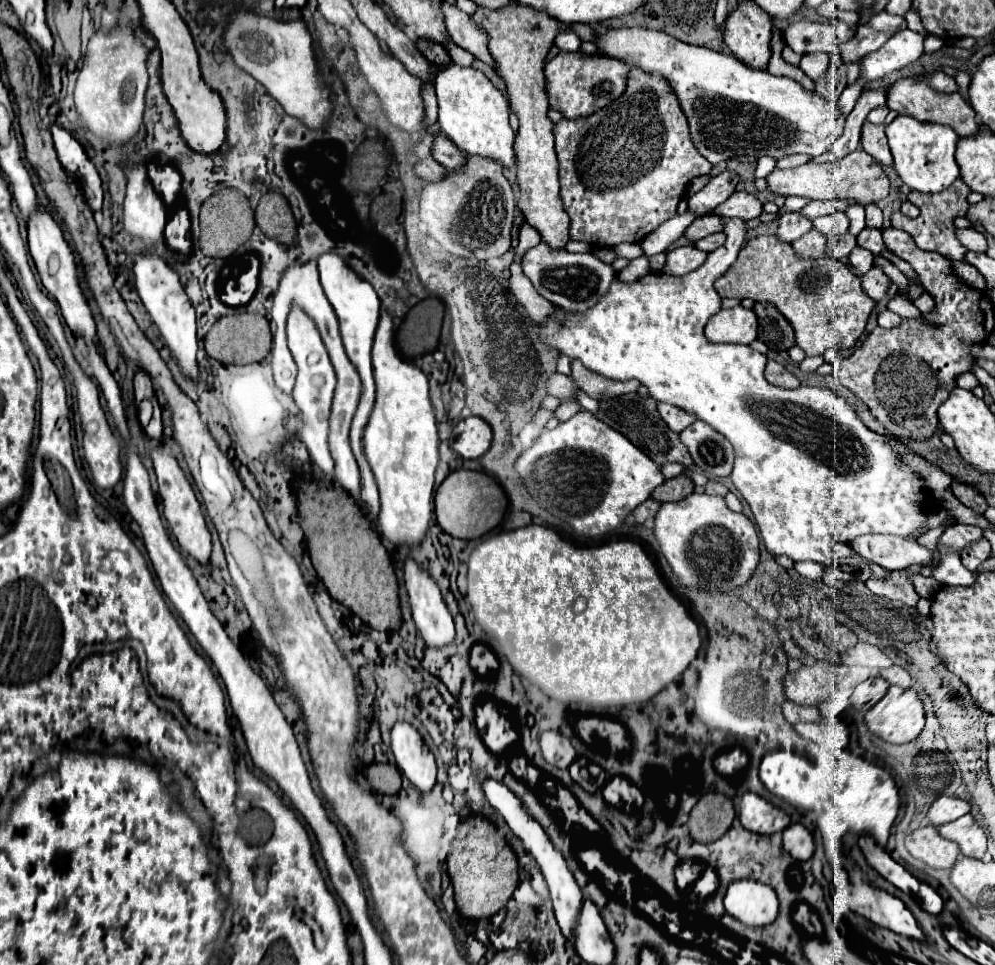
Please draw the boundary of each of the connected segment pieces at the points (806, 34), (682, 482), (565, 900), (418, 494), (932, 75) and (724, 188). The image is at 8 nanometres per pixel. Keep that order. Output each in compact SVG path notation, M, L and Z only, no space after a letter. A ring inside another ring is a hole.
M801 20L801 22L789 24L789 28L783 32L783 38L785 38L785 44L793 52L809 54L809 52L829 52L829 44L843 44L849 38L853 38L855 32L857 32L857 24L851 26L847 22L809 22L809 20Z
M679 474L671 480L665 480L655 492L653 492L653 500L659 500L659 502L675 502L675 500L681 500L685 498L687 494L691 494L695 490L695 484L693 480L687 476L687 474Z
M485 778L481 784L483 784L483 792L485 792L487 802L505 818L505 822L509 824L509 828L525 842L525 848L535 856L537 864L541 866L541 872L543 872L543 876L547 880L547 886L549 886L549 892L551 892L551 900L553 900L553 910L555 910L557 924L559 924L563 936L569 942L573 942L573 938L575 938L575 924L577 924L577 918L579 918L579 912L581 912L581 906L583 906L583 894L581 894L581 890L579 890L573 874L569 872L569 868L567 868L561 852L557 852L553 848L553 844L549 842L547 834L539 826L539 822L533 820L527 814L527 810L523 808L521 800L507 786L503 786L503 784L499 784L499 782L491 780L491 778Z
M385 308L381 310L373 340L372 364L377 400L365 428L363 444L381 494L379 532L389 544L421 544L433 514L433 480L439 462L437 422L429 400L427 376L421 372L421 368L405 362L397 354L393 318ZM417 430L429 432L417 434Z
M929 72L929 80L927 82L939 92L957 92L959 90L955 78L951 78L951 76L943 74L943 72Z
M729 170L721 172L719 176L711 178L705 188L701 188L697 194L689 198L689 210L693 210L697 216L709 214L733 194L737 182L739 182L739 176L735 172L729 172Z

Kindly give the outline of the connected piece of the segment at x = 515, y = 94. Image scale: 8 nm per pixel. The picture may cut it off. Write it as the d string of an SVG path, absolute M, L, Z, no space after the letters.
M511 4L503 10L487 10L477 8L473 14L475 24L489 34L489 52L497 60L497 70L507 84L511 110L519 118L519 132L515 140L517 152L517 208L523 212L525 222L533 226L541 234L541 242L545 242L553 250L563 250L569 242L569 216L563 210L559 196L559 180L557 180L557 156L553 144L553 122L547 118L547 90L545 90L545 74L543 64L545 56L557 36L559 30L571 28L581 40L595 42L597 32L589 24L571 24L565 26L555 18L549 18L545 12L537 12L529 6Z

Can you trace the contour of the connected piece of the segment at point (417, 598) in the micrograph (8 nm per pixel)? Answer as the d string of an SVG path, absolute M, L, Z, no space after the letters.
M405 560L403 568L413 620L423 640L429 646L449 644L455 638L455 626L437 582L415 560Z

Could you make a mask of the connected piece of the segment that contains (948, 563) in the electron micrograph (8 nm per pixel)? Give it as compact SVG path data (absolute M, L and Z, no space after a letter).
M947 552L947 554L939 554L939 562L933 566L933 578L937 582L943 584L963 584L963 586L971 586L971 582L975 582L975 574L969 572L963 564L961 564L961 556Z

